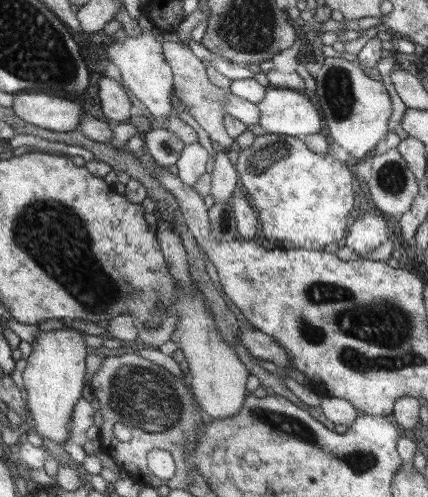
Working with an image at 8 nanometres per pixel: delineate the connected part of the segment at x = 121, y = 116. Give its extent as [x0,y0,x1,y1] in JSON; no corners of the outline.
[98,75,134,123]

